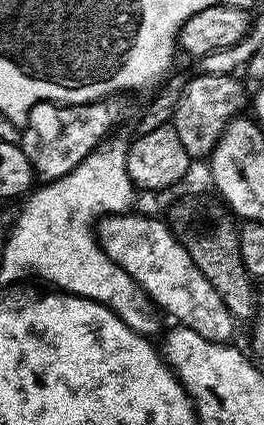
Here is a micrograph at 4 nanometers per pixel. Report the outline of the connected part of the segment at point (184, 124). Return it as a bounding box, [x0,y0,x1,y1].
[171,73,245,158]

